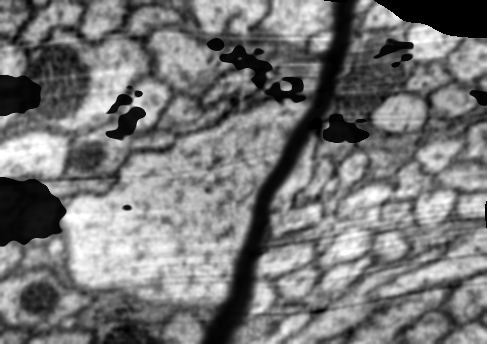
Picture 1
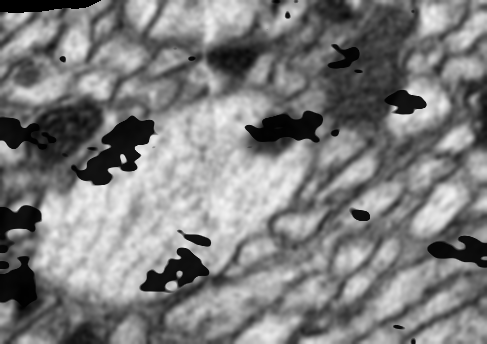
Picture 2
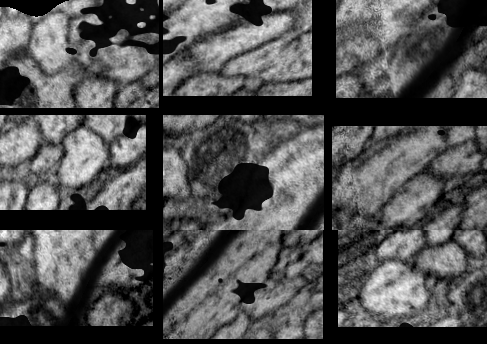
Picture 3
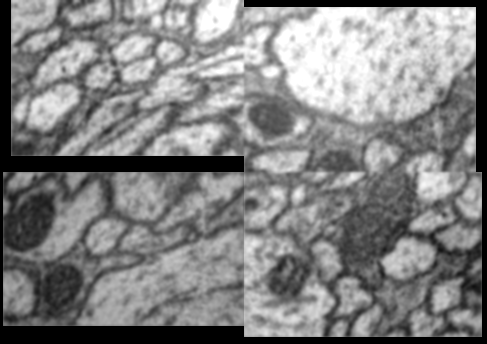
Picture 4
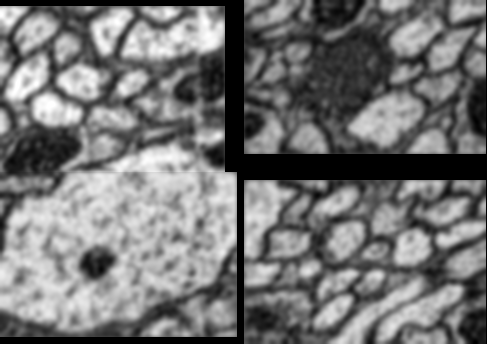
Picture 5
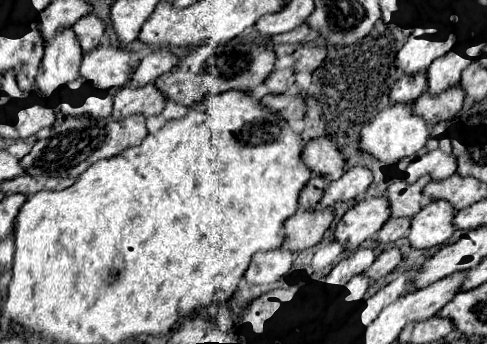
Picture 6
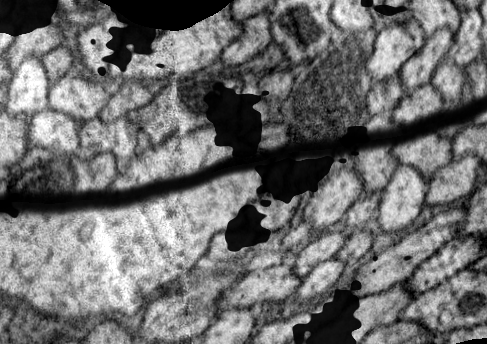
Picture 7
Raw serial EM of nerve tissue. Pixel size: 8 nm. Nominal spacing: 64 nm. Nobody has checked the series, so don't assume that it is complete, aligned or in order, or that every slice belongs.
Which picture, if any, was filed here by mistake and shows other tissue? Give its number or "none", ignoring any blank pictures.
none

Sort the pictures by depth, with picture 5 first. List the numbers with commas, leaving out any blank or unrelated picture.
5, 6, 7, 2, 3, 4, 1

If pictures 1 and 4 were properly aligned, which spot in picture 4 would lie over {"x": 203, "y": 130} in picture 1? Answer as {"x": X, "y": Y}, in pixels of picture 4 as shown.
{"x": 166, "y": 247}

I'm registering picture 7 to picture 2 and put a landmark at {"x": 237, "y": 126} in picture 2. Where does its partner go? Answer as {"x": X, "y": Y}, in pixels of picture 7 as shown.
{"x": 208, "y": 159}

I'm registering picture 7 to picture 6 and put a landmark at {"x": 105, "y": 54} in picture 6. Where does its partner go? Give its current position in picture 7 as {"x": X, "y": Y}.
{"x": 69, "y": 92}

